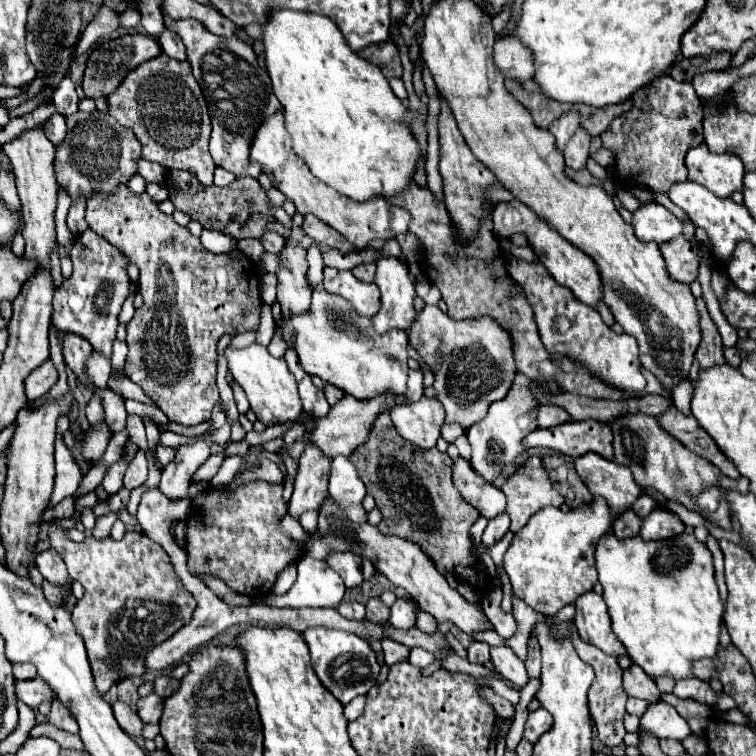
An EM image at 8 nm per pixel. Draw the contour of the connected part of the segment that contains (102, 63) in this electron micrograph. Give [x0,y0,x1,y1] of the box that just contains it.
[82,35,160,99]

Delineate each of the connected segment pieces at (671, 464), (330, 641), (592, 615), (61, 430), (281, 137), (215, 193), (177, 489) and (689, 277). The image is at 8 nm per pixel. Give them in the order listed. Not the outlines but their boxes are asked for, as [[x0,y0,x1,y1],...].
[[610,413,748,520],[302,627,380,705],[574,591,628,657],[49,415,82,509],[250,111,410,249],[166,171,274,241],[160,439,210,501],[660,235,698,283]]

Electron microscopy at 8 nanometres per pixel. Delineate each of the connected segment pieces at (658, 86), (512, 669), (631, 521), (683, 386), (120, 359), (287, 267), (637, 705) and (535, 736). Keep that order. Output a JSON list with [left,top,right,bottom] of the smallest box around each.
[[600,75,704,191],[490,647,528,687],[614,509,640,539],[672,379,694,415],[112,339,128,369],[276,239,310,315],[626,697,648,717],[524,709,552,743]]

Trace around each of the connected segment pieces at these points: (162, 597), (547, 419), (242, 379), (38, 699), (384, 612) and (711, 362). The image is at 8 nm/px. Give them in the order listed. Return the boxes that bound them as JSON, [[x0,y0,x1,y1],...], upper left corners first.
[[48,523,196,695],[538,405,570,427],[226,343,302,427],[16,677,56,709],[366,599,390,623],[694,299,724,369]]

